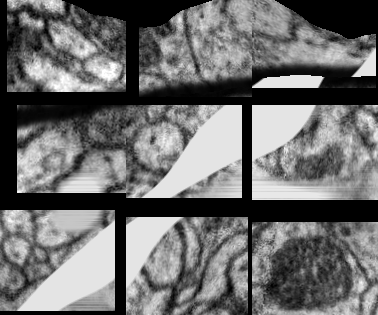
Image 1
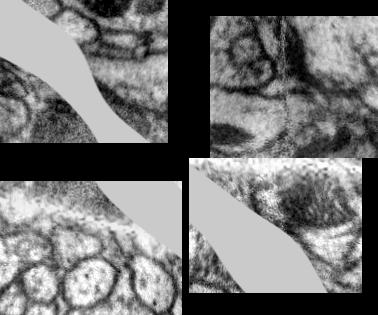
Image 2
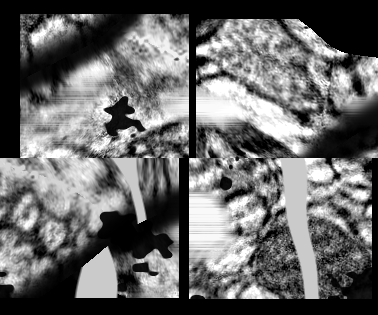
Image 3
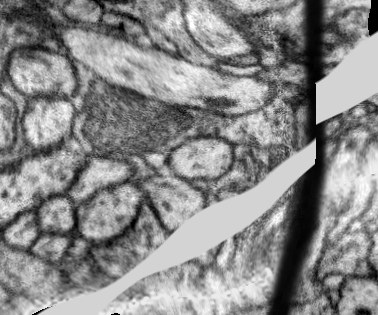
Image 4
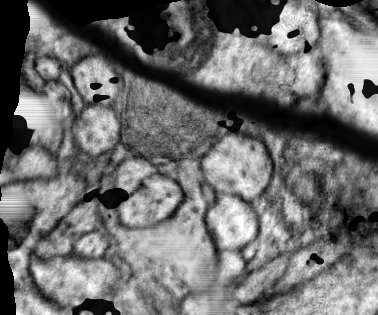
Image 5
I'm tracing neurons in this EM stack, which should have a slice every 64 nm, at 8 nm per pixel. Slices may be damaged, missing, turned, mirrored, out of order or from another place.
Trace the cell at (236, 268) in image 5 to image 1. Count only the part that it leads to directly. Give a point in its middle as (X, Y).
(187, 293)

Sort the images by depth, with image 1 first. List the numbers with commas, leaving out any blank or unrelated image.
1, 4, 2, 3, 5

